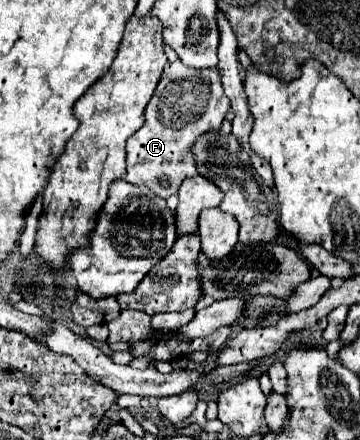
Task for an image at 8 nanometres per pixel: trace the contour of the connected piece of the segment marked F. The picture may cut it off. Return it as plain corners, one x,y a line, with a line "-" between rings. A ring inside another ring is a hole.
181,60
167,64
157,90
145,108
145,126
127,140
125,180
135,186
147,186
161,198
175,194
185,178
197,174
191,154
193,142
209,130
219,130
227,110
229,100
223,94
217,68
193,70
185,68
-
159,176
169,178
169,188
161,188
157,184

